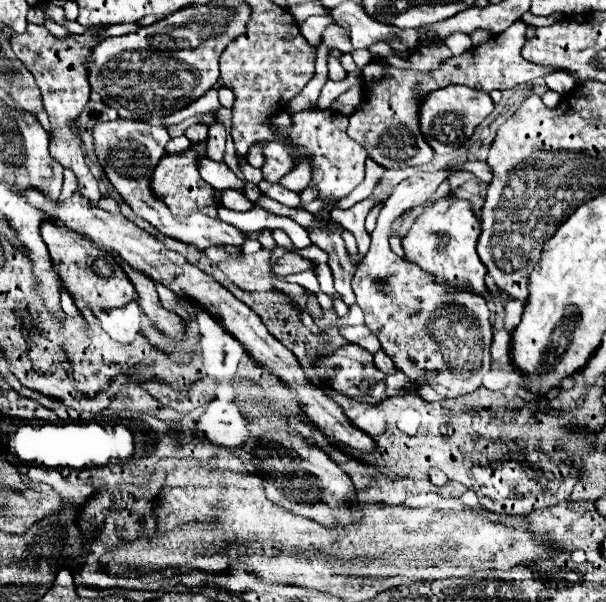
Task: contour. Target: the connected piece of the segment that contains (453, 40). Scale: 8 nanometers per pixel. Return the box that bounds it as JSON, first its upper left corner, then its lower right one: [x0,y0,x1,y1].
[446,34,472,54]

